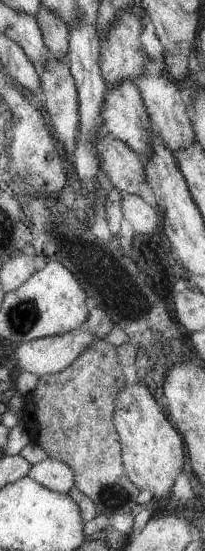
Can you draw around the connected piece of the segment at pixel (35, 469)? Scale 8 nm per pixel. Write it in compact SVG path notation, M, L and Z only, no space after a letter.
M46 458L32 465L28 477L42 487L61 494L68 494L75 487L72 468L56 458Z

